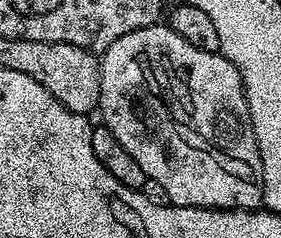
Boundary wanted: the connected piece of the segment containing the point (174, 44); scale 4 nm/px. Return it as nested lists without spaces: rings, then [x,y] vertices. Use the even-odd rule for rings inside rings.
[[[158,25],[147,29],[135,29],[119,41],[115,41],[107,50],[100,52],[101,76],[99,77],[99,101],[97,111],[101,115],[100,122],[111,133],[115,133],[115,141],[135,157],[139,169],[143,169],[146,179],[159,181],[167,192],[169,203],[174,207],[210,207],[220,211],[256,211],[262,206],[263,185],[261,184],[261,158],[259,157],[259,145],[255,141],[255,133],[249,116],[249,106],[245,100],[245,86],[239,77],[239,69],[231,65],[224,55],[217,51],[204,51],[195,49],[191,41],[183,41],[179,33],[175,33],[168,25]]]

